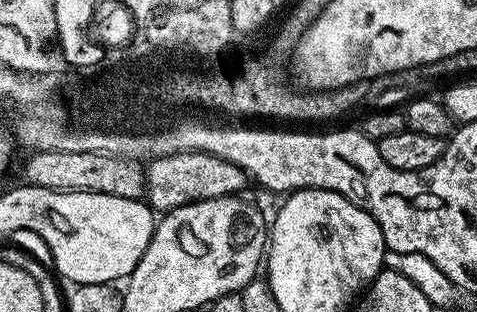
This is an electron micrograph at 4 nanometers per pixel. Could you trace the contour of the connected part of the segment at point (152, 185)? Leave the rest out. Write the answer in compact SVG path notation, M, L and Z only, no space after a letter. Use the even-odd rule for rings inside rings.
M201 151L178 155L158 155L149 163L152 164L147 164L146 167L146 202L156 213L173 211L198 199L217 199L223 195L240 195L243 192L244 183L246 184L246 176L242 169L238 169L232 163L223 163L218 157Z

